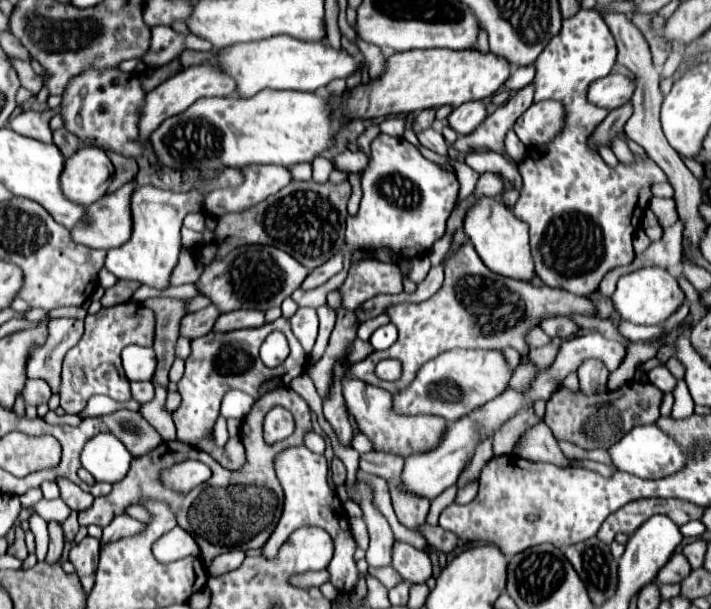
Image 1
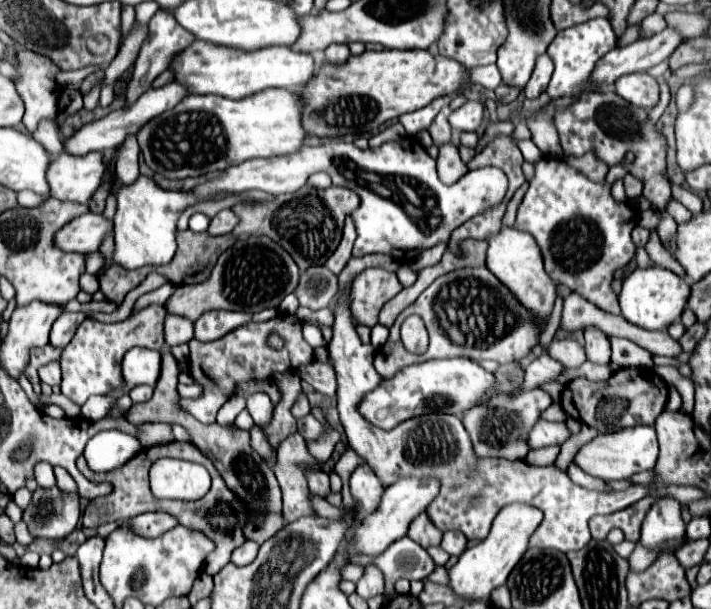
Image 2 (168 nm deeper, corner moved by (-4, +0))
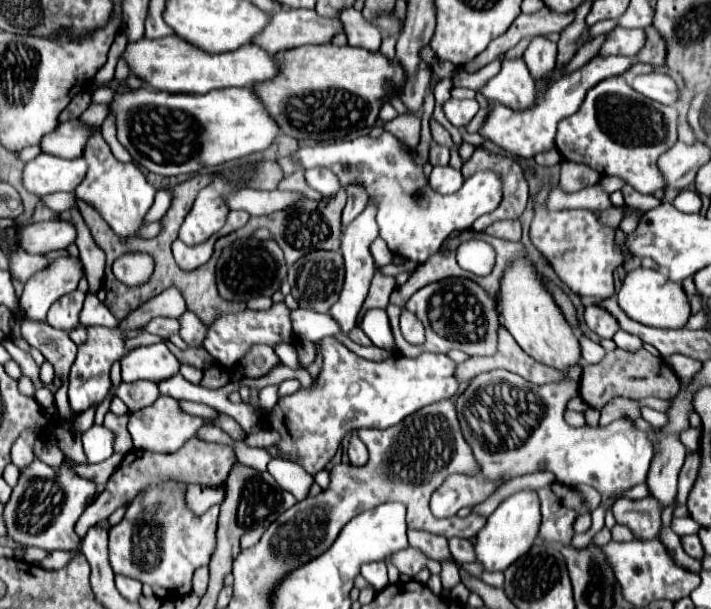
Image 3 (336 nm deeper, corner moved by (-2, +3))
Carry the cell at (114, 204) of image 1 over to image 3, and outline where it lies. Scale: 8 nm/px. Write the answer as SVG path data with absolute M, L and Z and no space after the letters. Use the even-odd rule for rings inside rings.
M64 220L34 222L20 228L20 244L30 254L46 254L52 250L64 250L76 242L76 226Z

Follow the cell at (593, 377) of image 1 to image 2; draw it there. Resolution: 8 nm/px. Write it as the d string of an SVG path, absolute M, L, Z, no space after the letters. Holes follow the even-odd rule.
M586 327L584 329L586 339L586 355L592 363L608 363L610 361L610 341L608 335L602 333L598 327Z

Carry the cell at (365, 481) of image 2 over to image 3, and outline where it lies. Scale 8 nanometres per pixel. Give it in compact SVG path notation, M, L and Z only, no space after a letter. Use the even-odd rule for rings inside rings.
M352 436L352 440L350 440L348 458L350 458L352 466L366 466L366 462L368 462L368 450L356 436Z

